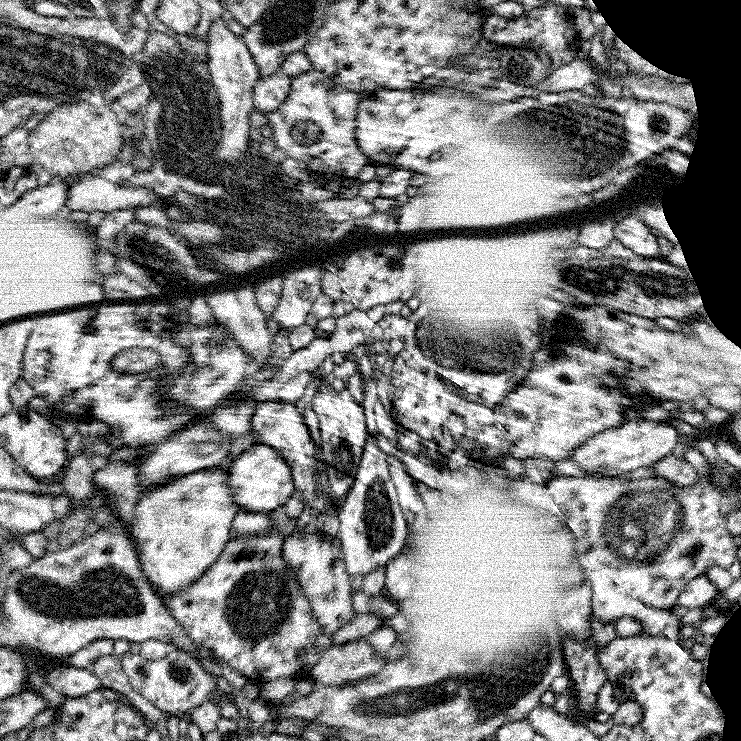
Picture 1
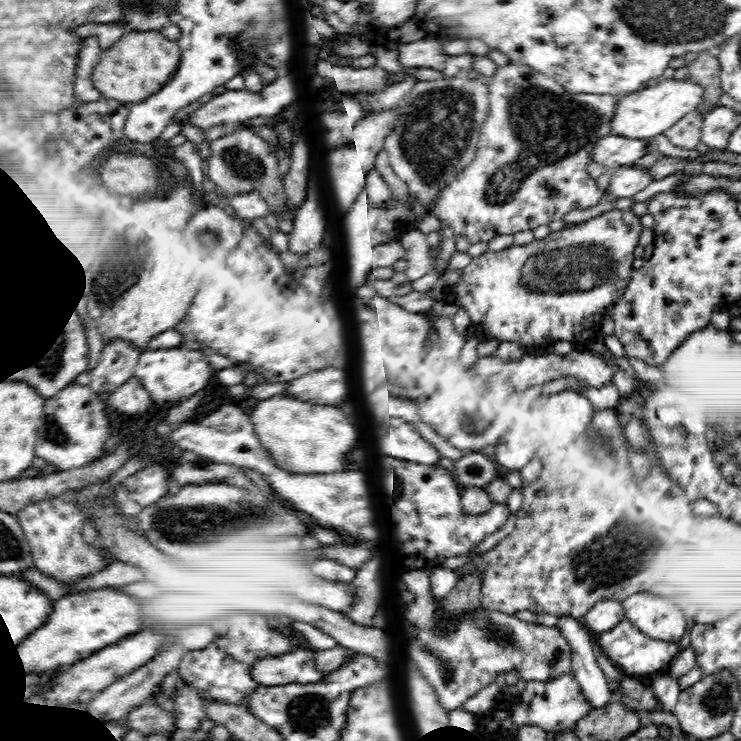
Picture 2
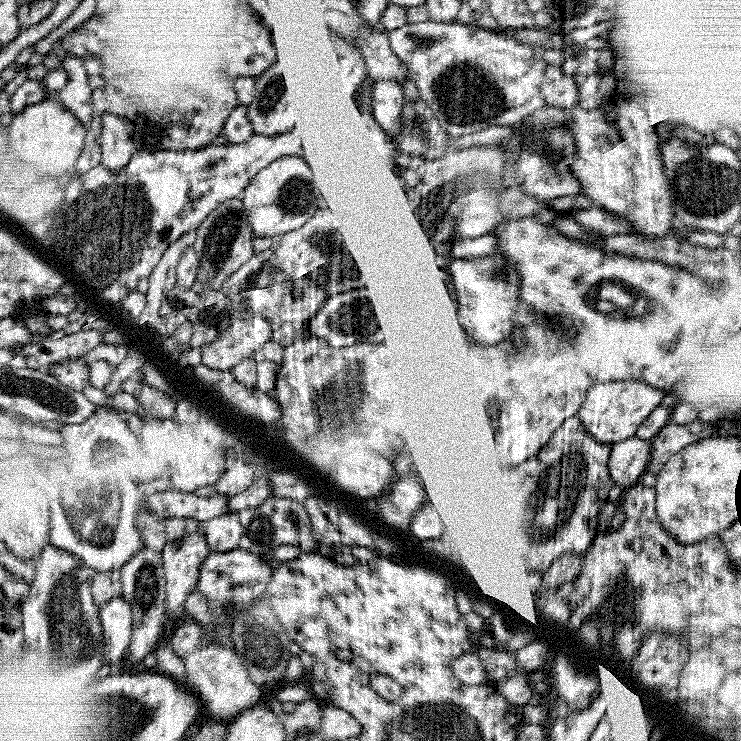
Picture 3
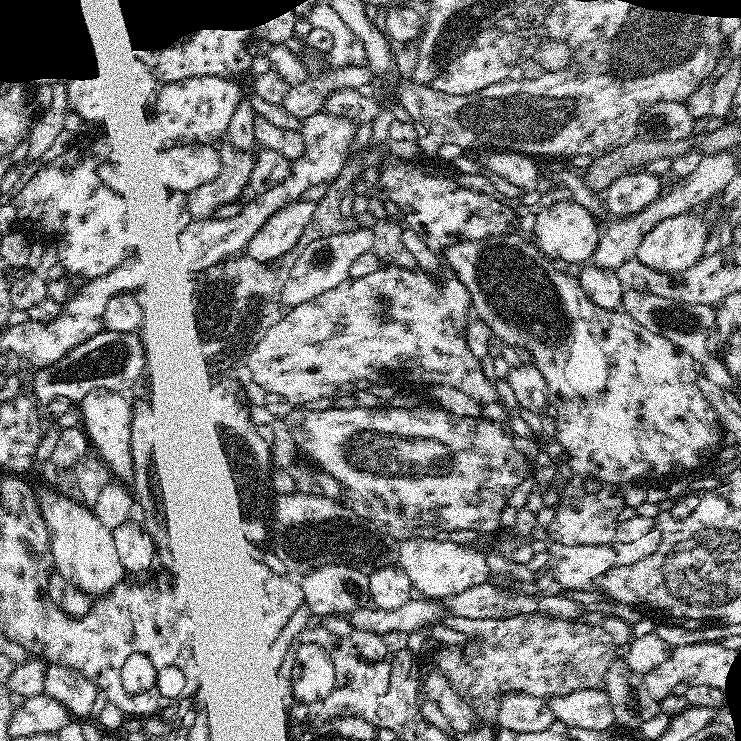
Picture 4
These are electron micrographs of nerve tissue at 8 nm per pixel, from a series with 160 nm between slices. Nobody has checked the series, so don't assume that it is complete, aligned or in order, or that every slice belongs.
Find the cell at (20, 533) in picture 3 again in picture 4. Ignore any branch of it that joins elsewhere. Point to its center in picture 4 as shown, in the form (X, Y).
(579, 568)

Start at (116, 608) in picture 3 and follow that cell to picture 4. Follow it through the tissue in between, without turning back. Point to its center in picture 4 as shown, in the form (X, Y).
(520, 711)

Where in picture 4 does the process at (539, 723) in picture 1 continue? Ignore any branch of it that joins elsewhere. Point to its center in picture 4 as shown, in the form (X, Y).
(588, 709)

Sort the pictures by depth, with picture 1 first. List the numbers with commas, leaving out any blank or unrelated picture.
1, 2, 4, 3

